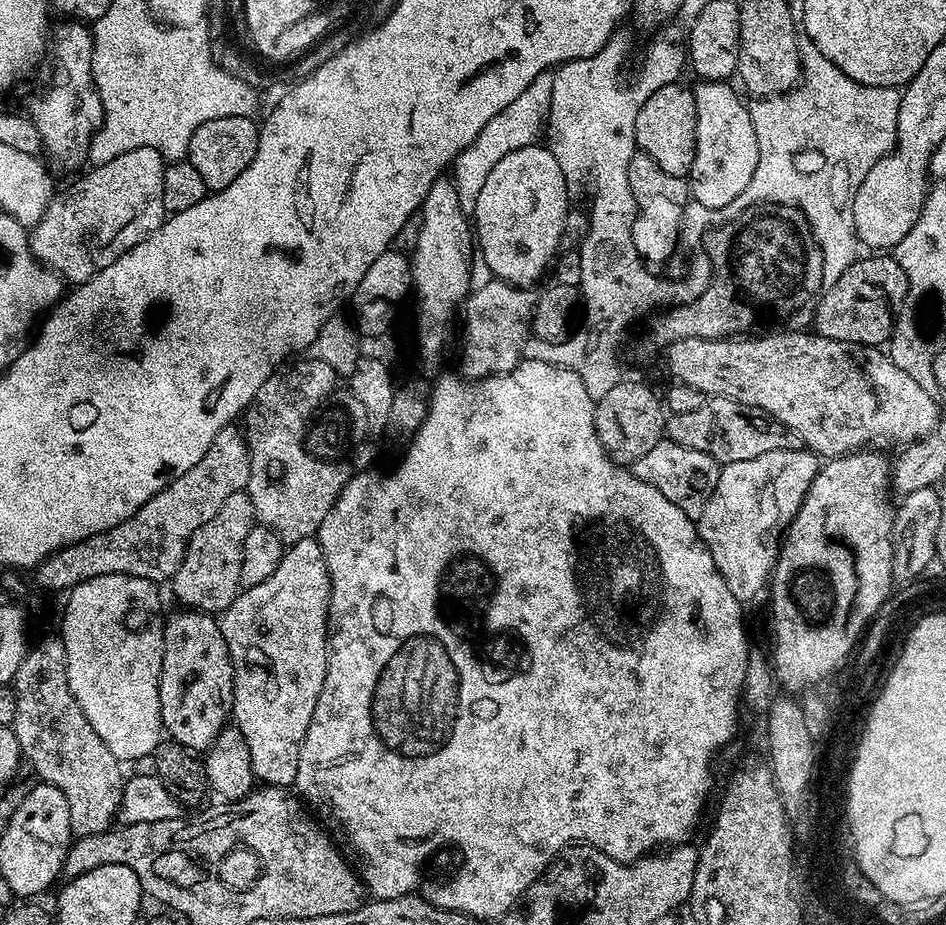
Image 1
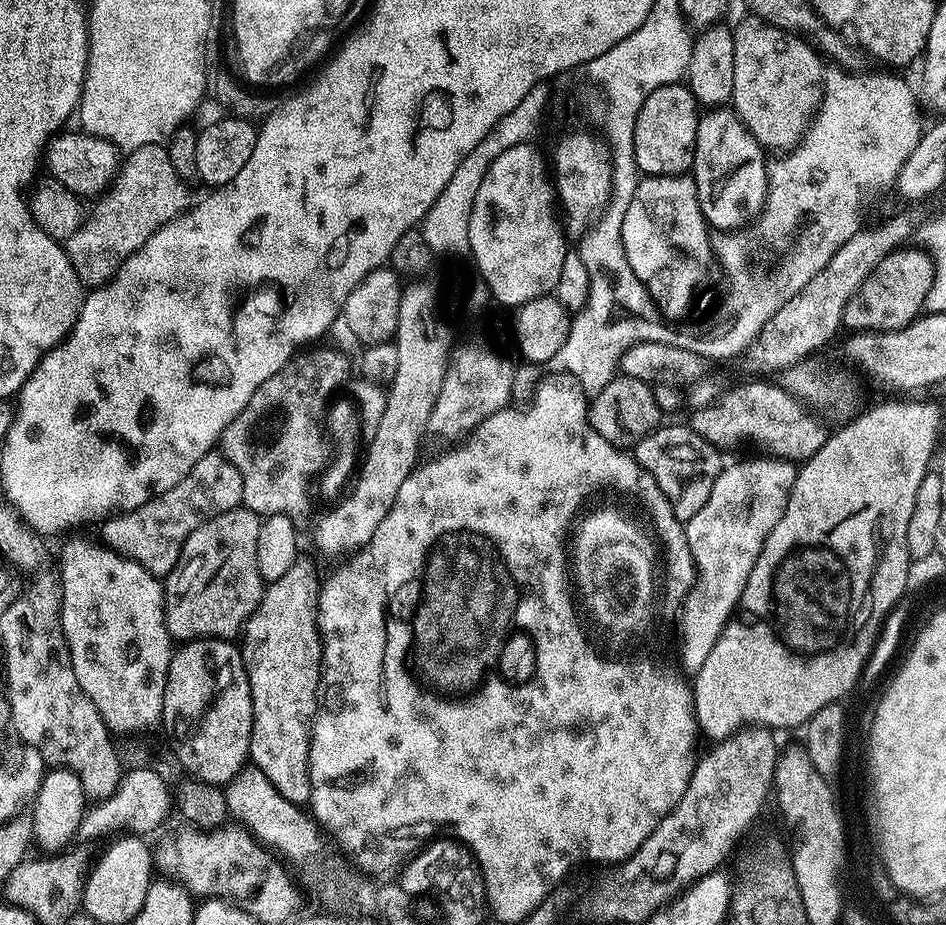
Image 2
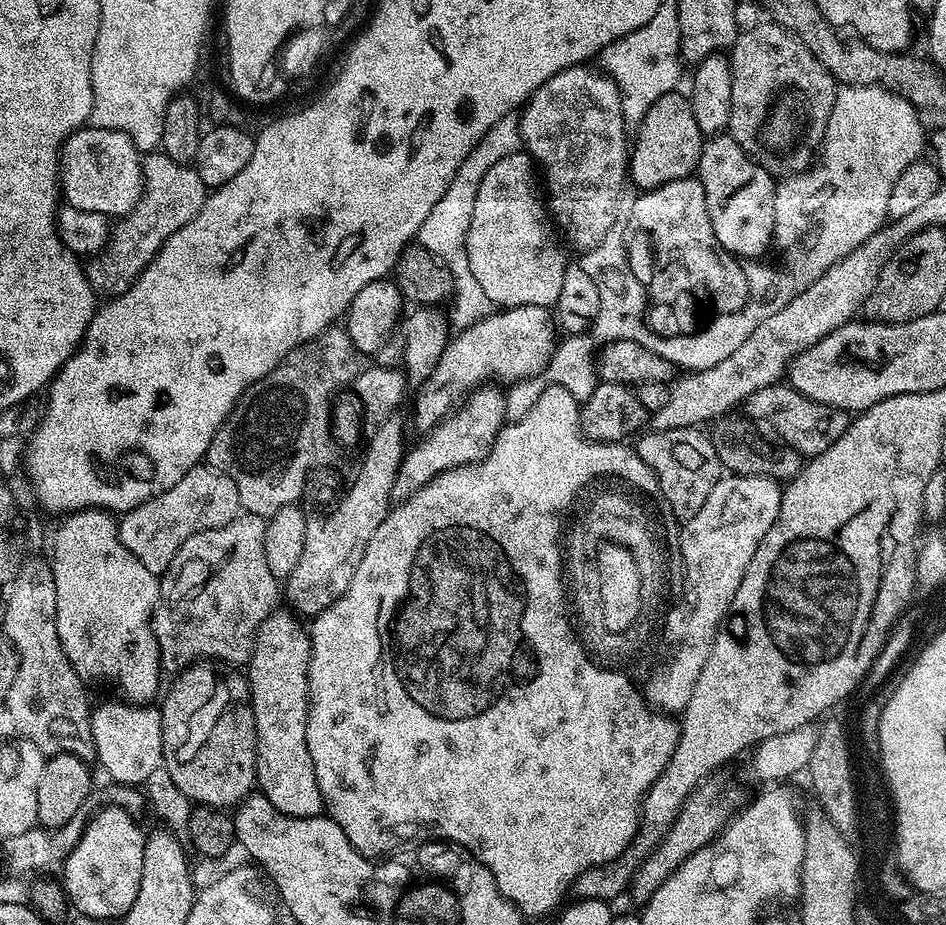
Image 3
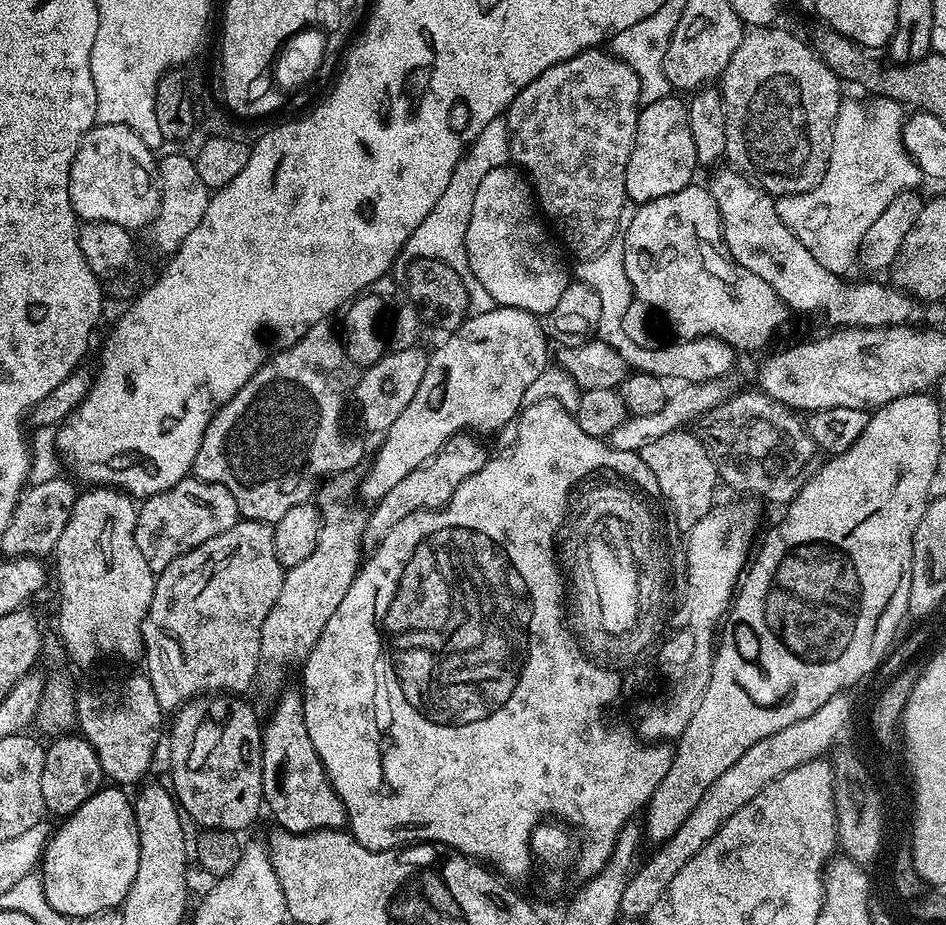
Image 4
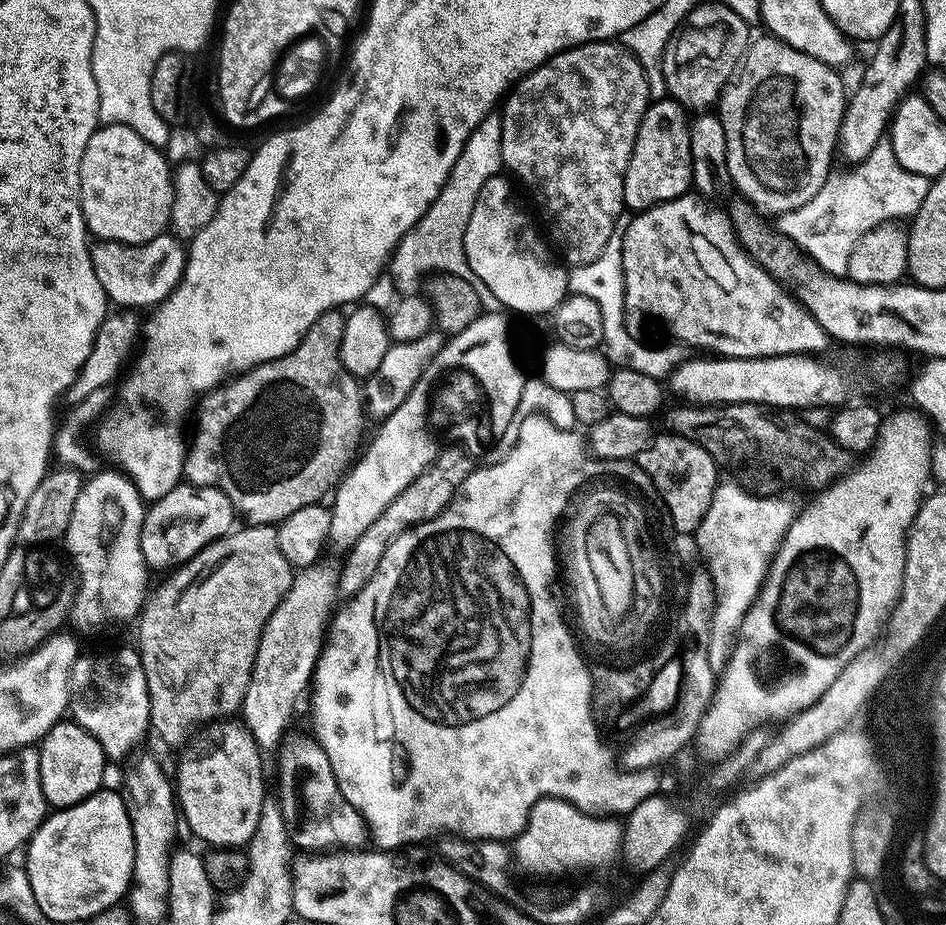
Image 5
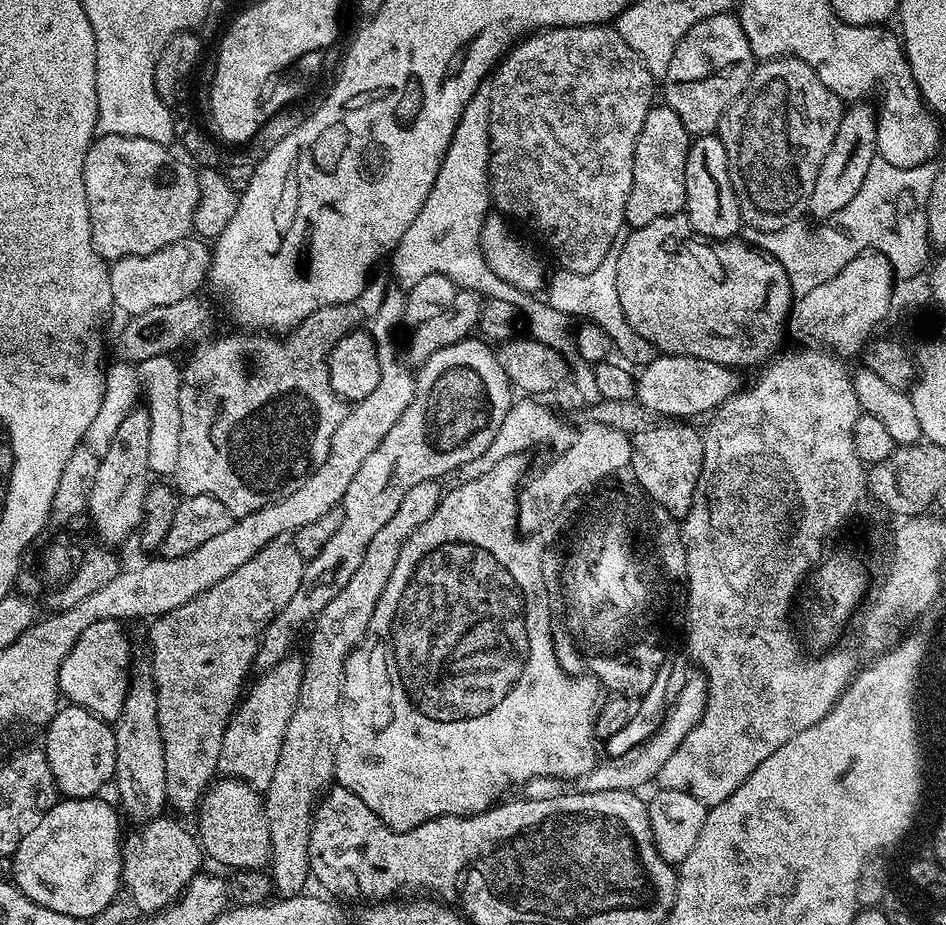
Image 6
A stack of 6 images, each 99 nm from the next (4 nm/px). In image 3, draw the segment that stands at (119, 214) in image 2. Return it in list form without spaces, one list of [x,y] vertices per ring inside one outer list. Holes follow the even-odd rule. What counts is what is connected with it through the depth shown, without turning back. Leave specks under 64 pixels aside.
[[[152,150],[143,157],[144,167],[144,192],[140,201],[115,225],[114,231],[99,255],[94,255],[87,261],[86,275],[88,283],[92,285],[97,293],[105,292],[105,297],[111,298],[125,292],[127,288],[140,277],[140,272],[158,254],[158,250],[166,243],[171,236],[186,222],[190,222],[202,210],[206,199],[206,189],[202,178],[195,170],[195,167],[174,162],[163,150]]]

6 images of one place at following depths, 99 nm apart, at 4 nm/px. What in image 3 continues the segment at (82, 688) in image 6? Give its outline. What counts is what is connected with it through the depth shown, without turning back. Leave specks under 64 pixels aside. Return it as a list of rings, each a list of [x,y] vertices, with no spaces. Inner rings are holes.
[[[115,698],[116,700],[108,700],[105,704],[95,705],[92,708],[92,741],[96,747],[95,759],[100,760],[100,764],[104,767],[104,772],[110,779],[116,780],[117,785],[120,786],[144,786],[147,782],[147,778],[154,770],[157,770],[164,762],[164,751],[160,748],[162,746],[162,730],[160,729],[160,714],[155,707],[145,706],[143,704],[134,704],[131,702],[125,702],[123,699]]]

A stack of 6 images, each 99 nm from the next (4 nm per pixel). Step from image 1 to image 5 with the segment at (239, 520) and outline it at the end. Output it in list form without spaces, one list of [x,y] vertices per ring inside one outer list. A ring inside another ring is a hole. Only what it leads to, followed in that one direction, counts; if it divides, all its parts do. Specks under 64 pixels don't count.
[[[254,524],[244,526],[241,532],[233,530],[221,536],[219,540],[215,540],[213,544],[208,544],[193,560],[179,565],[169,575],[172,577],[164,581],[157,590],[155,587],[151,595],[145,599],[144,607],[140,609],[138,617],[138,623],[140,623],[140,644],[138,643],[138,651],[140,661],[144,667],[144,673],[146,674],[146,686],[150,694],[150,718],[152,719],[150,728],[154,736],[156,732],[157,738],[162,743],[176,748],[179,744],[186,743],[191,738],[192,732],[199,730],[200,724],[208,724],[211,720],[220,722],[225,718],[235,717],[232,715],[235,712],[237,715],[243,709],[246,690],[250,686],[250,678],[254,670],[254,658],[258,654],[258,642],[262,638],[262,630],[266,626],[266,622],[270,622],[270,614],[274,614],[278,602],[282,602],[282,598],[290,590],[293,575],[294,569],[292,565],[286,562],[282,550],[278,546],[276,528],[271,524]]]

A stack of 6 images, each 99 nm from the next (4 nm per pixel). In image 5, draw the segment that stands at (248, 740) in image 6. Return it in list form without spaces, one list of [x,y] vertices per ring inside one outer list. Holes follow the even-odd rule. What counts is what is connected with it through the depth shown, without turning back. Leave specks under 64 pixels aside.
[[[320,567],[305,568],[293,575],[290,590],[282,602],[278,602],[274,614],[270,614],[270,622],[266,622],[258,642],[258,654],[242,709],[242,724],[261,750],[281,747],[284,731],[296,712],[296,703],[304,691],[304,695],[309,691],[314,680],[334,610],[332,603],[338,600],[337,577]]]

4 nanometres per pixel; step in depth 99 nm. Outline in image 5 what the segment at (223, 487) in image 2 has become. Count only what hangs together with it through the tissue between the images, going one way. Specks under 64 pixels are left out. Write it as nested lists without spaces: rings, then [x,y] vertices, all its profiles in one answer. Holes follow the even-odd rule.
[[[178,483],[174,490],[170,490],[170,494],[162,494],[162,498],[147,505],[140,535],[144,560],[152,570],[175,569],[193,560],[208,544],[213,544],[221,536],[233,531],[235,524],[232,523],[235,520],[238,520],[238,513],[221,488]]]

